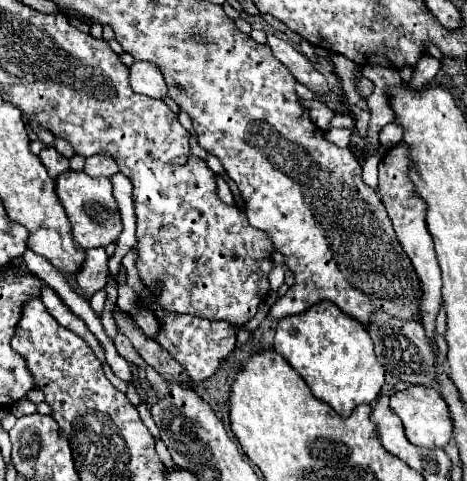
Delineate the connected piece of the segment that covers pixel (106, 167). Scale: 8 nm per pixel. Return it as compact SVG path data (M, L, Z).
M91 156L85 162L85 174L89 174L89 176L107 176L109 178L117 172L119 172L117 164L111 162L111 158L107 158L107 156Z

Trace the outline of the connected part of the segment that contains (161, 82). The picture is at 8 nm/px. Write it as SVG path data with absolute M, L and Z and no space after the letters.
M135 62L131 68L131 88L137 94L145 94L151 98L165 98L167 96L167 84L163 74L153 62Z

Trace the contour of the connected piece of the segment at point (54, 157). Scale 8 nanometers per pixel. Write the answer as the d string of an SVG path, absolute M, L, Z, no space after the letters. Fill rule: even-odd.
M55 148L41 150L39 160L43 162L43 166L47 168L47 172L49 172L51 178L57 178L61 172L69 170L69 160L63 154L59 154Z

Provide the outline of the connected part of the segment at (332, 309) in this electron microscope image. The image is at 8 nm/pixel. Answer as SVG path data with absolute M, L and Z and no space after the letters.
M319 302L303 314L281 318L275 350L303 376L311 392L335 408L341 418L351 416L359 404L375 402L385 384L385 370L375 356L369 332L331 302Z

